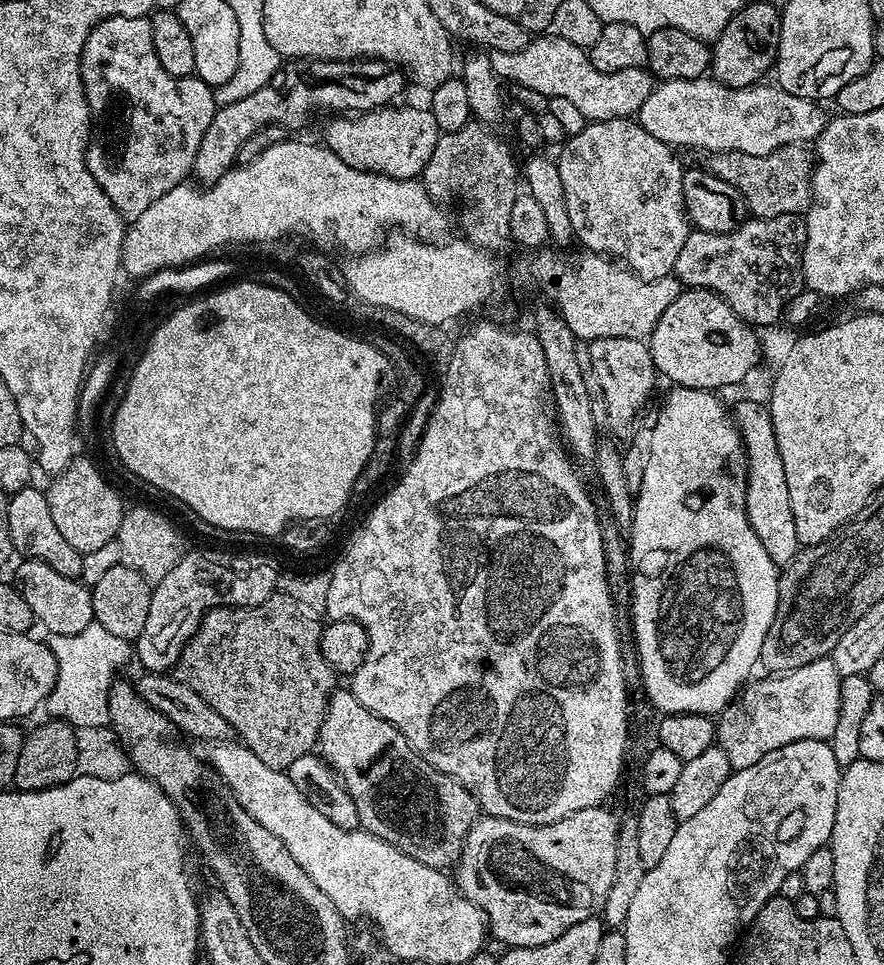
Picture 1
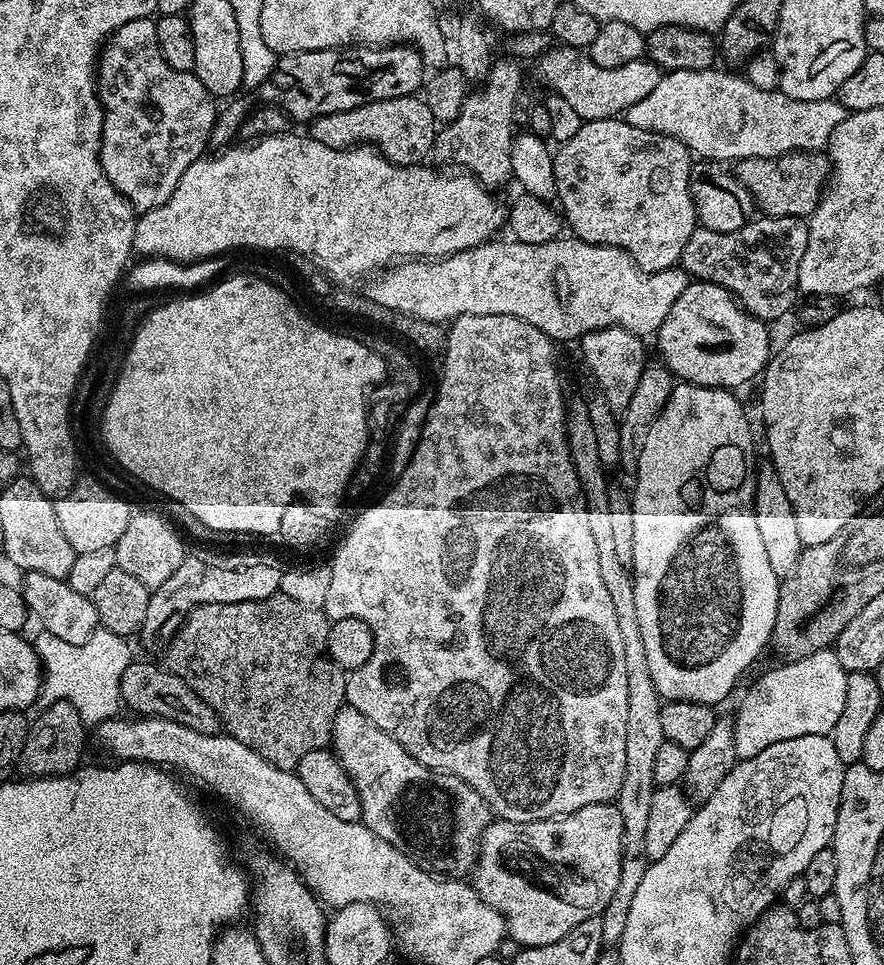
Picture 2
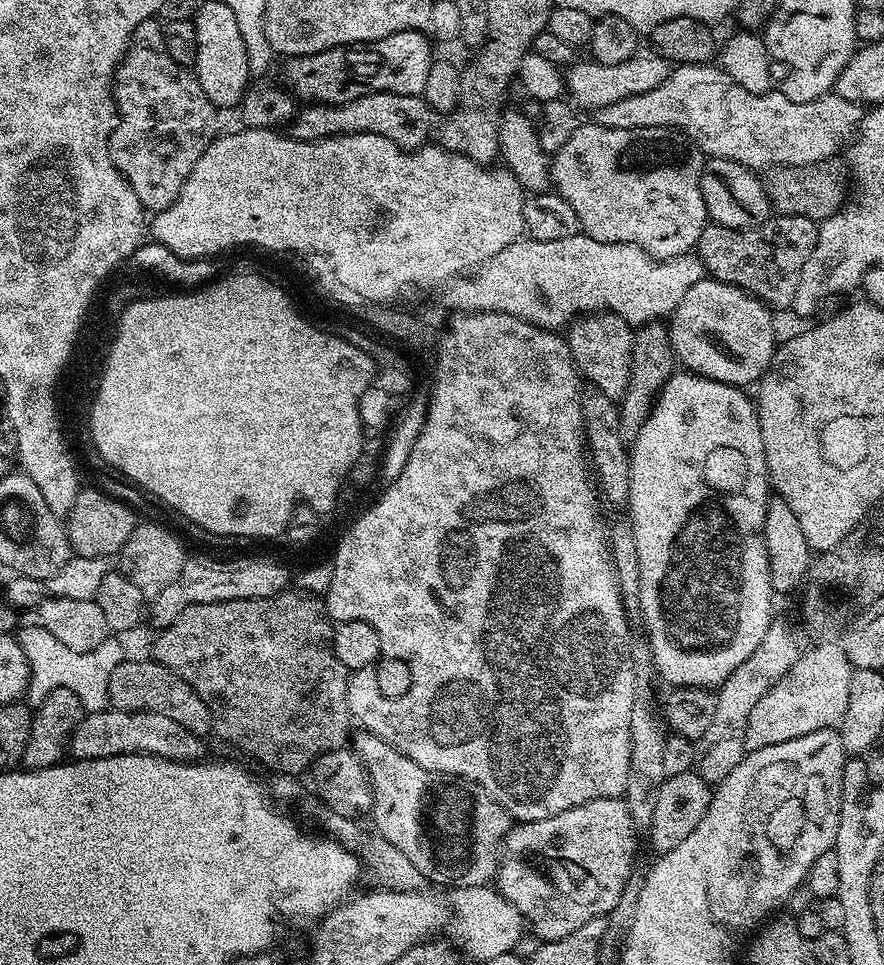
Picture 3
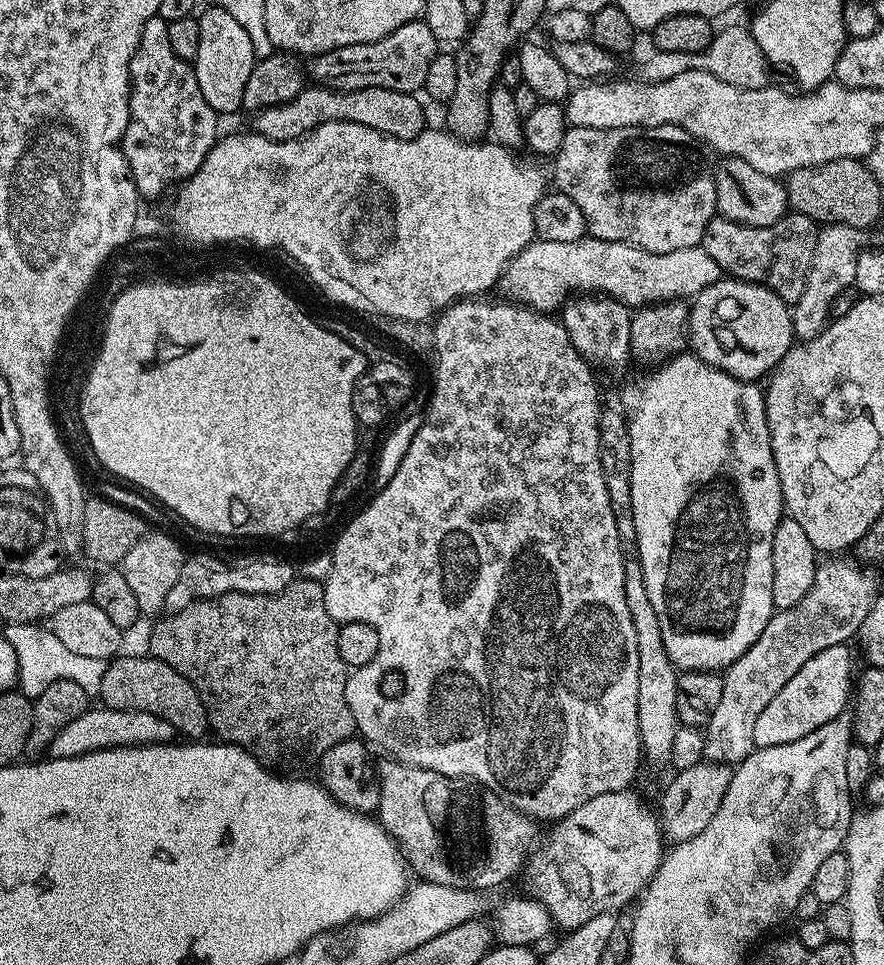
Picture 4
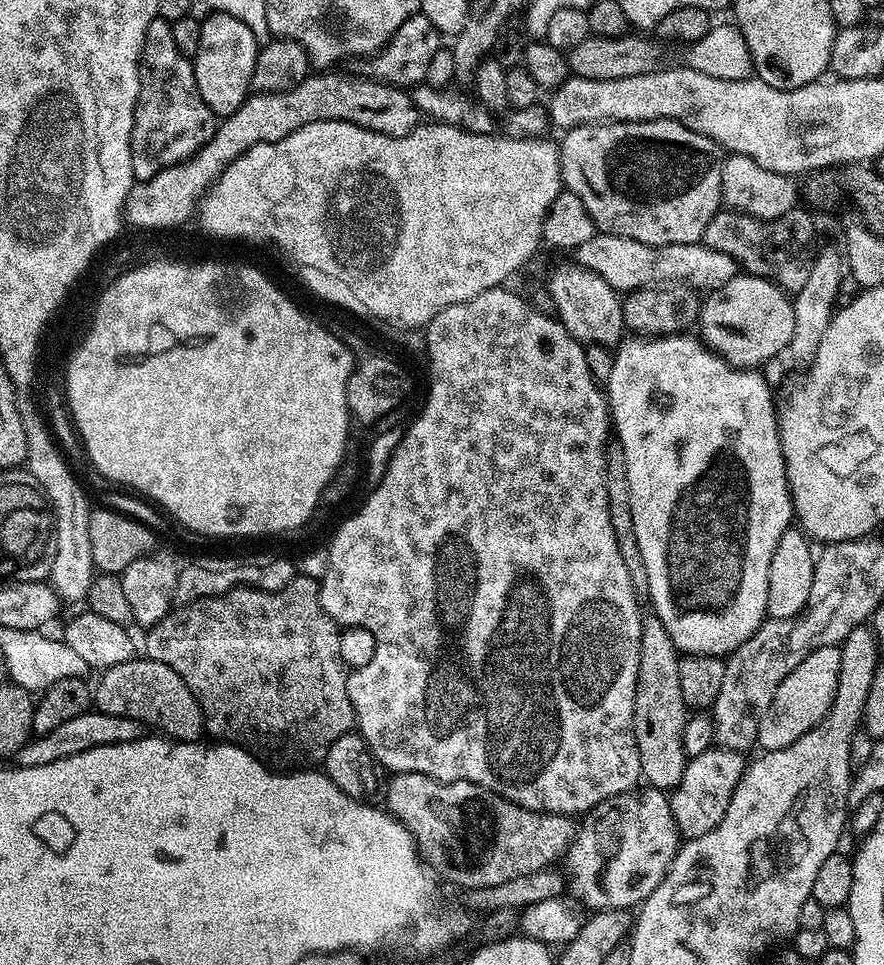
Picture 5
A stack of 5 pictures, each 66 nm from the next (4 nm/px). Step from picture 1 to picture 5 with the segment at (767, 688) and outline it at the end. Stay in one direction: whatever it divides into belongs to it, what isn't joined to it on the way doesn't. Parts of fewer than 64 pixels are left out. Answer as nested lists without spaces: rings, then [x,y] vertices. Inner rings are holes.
[[[835,647],[814,650],[794,670],[790,670],[790,674],[782,678],[782,686],[774,690],[774,702],[770,702],[770,710],[766,710],[766,714],[762,714],[762,722],[758,722],[757,745],[766,752],[782,750],[798,742],[802,734],[814,730],[814,726],[826,718],[834,702],[839,669],[840,649]]]

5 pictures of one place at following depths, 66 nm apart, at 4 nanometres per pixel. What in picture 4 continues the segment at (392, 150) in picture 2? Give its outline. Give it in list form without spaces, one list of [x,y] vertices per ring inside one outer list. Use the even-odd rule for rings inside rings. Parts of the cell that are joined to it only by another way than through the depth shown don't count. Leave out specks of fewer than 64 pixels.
[[[306,86],[294,98],[285,104],[272,104],[255,113],[255,135],[265,136],[271,140],[296,140],[312,132],[320,124],[331,120],[345,120],[358,122],[362,126],[370,126],[387,136],[399,140],[409,140],[425,131],[424,108],[416,101],[417,97],[411,92],[398,90],[382,90],[381,88],[367,88],[366,90],[350,90],[340,92],[336,88],[321,88]]]

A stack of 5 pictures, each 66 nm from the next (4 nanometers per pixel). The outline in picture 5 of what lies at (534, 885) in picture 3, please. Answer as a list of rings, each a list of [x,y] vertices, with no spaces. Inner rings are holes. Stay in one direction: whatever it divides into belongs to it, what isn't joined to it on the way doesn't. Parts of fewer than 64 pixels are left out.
[[[637,786],[614,798],[606,798],[592,811],[583,813],[576,829],[576,837],[572,839],[571,846],[562,857],[567,891],[573,901],[579,902],[588,910],[635,909],[644,903],[647,896],[654,894],[654,890],[658,890],[674,862],[681,843],[682,837],[676,829],[671,799],[661,789]]]

